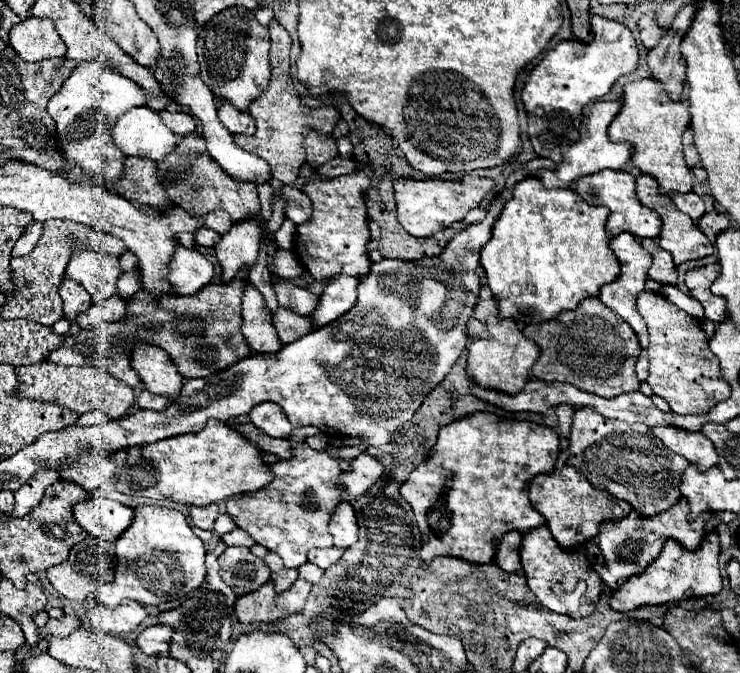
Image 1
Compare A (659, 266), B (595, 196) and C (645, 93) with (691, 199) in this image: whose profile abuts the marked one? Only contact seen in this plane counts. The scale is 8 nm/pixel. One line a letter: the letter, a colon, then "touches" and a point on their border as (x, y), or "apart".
A: apart
B: apart
C: touches (681, 192)

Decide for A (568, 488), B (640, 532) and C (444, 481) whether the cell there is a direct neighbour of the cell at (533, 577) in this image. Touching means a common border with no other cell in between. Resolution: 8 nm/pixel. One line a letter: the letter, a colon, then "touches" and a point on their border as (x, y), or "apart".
A: touches (559, 544)
B: touches (599, 564)
C: touches (533, 529)

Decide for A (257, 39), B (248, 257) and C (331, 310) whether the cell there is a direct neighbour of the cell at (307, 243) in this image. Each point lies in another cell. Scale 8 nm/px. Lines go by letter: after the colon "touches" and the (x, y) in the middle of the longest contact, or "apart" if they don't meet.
A: apart
B: apart
C: touches (344, 273)

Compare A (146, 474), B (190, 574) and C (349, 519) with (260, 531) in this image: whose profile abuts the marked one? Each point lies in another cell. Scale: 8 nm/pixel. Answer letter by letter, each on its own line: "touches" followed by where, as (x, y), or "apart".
A: touches (256, 489)
B: apart
C: touches (329, 522)

